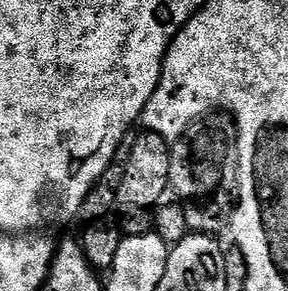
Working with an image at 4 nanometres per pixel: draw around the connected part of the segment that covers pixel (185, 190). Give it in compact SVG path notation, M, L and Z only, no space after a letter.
M224 111L207 113L196 118L190 124L187 132L172 142L169 158L171 171L169 172L169 188L181 201L183 211L187 215L187 227L193 233L206 235L220 234L220 229L226 228L231 214L235 208L235 194L237 191L237 131L232 117Z

